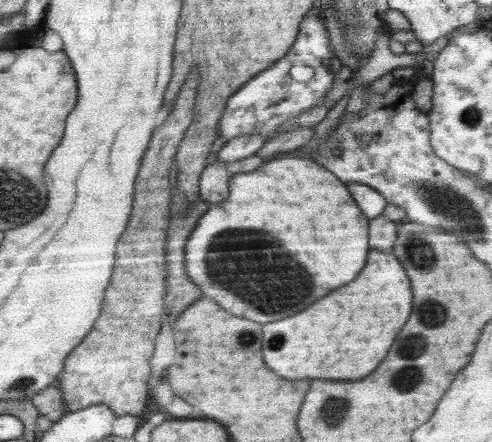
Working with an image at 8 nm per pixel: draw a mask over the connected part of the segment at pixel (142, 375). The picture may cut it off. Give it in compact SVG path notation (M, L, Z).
M193 69L193 75L189 75L189 83L181 87L181 95L177 95L176 103L173 103L173 111L165 116L165 123L156 129L153 136L153 143L149 143L149 155L145 156L145 163L141 165L141 179L137 179L137 211L133 211L133 223L129 224L129 231L125 231L125 239L121 239L121 259L117 259L117 275L113 275L113 287L109 287L109 299L105 299L105 315L97 318L97 327L93 329L93 335L80 343L77 351L69 356L69 363L64 363L61 369L61 376L57 387L63 392L64 403L67 405L67 412L79 411L89 406L105 404L117 415L134 415L141 413L147 399L147 379L151 373L149 359L155 349L155 337L161 327L161 313L165 307L165 275L173 275L173 267L169 267L169 231L173 231L173 222L169 227L169 167L173 165L173 157L177 153L177 145L184 139L185 133L192 125L193 105L197 97L197 85L199 85L199 71Z

